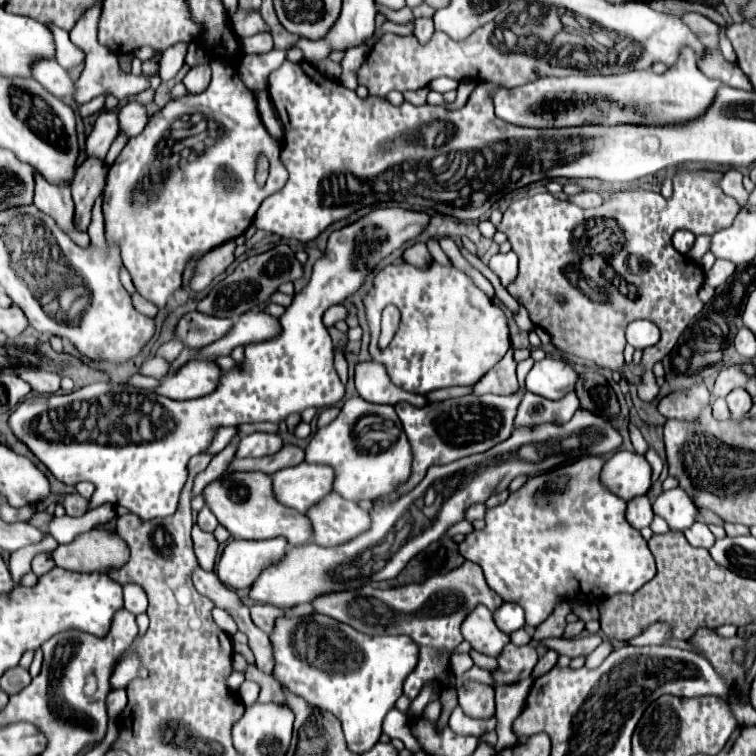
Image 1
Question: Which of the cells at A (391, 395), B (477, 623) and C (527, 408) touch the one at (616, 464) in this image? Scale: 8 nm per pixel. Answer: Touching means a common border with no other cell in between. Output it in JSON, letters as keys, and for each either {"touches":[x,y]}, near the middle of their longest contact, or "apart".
{"A":"apart","B":"apart","C":"apart"}

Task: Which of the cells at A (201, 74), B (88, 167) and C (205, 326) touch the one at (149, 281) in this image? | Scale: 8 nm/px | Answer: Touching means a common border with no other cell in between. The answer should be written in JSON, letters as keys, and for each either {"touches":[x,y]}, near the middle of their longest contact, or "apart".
{"A":{"touches":[209,82]},"B":{"touches":[106,180]},"C":"apart"}

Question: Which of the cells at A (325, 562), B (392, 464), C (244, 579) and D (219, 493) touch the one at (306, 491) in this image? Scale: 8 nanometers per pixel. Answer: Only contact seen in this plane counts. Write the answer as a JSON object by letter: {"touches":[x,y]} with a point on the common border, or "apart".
{"A":"apart","B":{"touches":[327,465]},"C":"apart","D":{"touches":[282,503]}}

